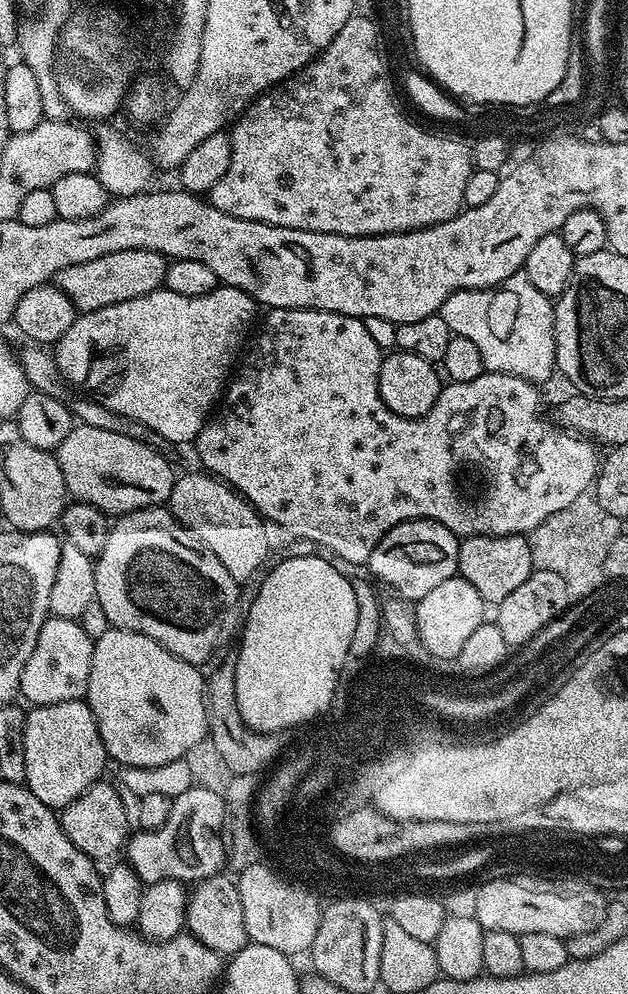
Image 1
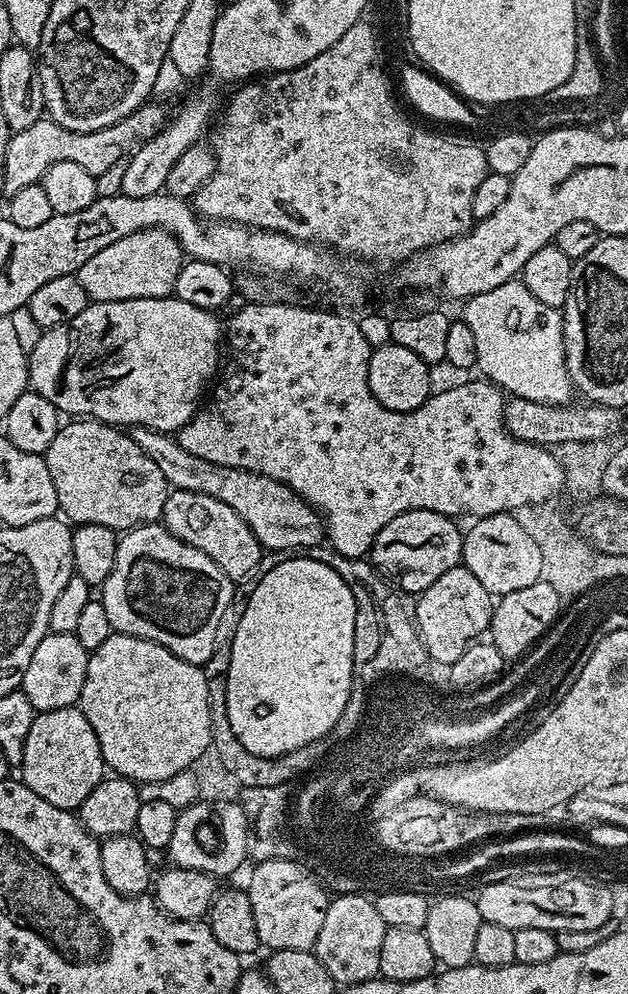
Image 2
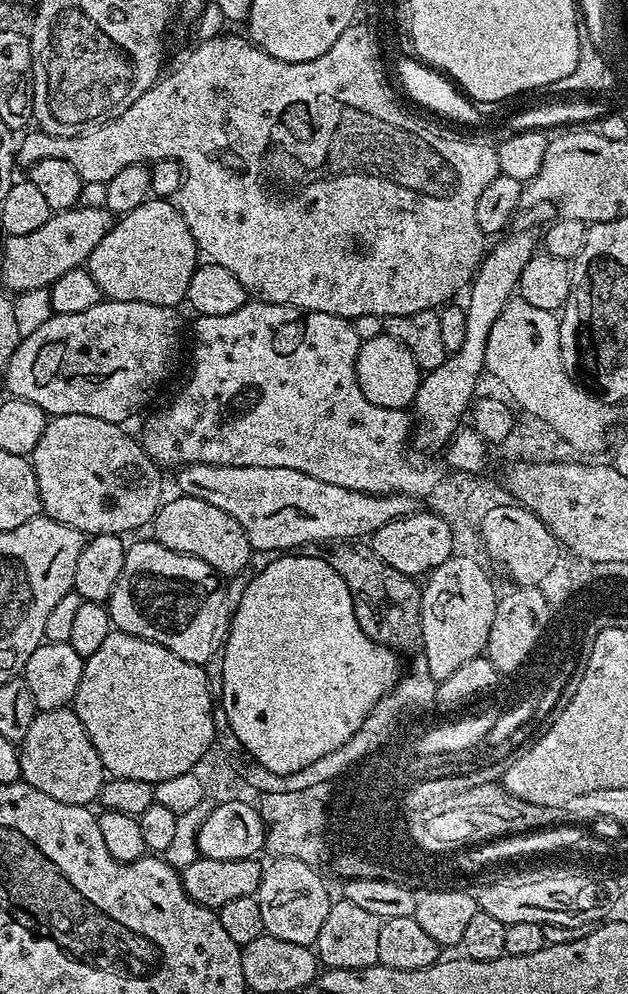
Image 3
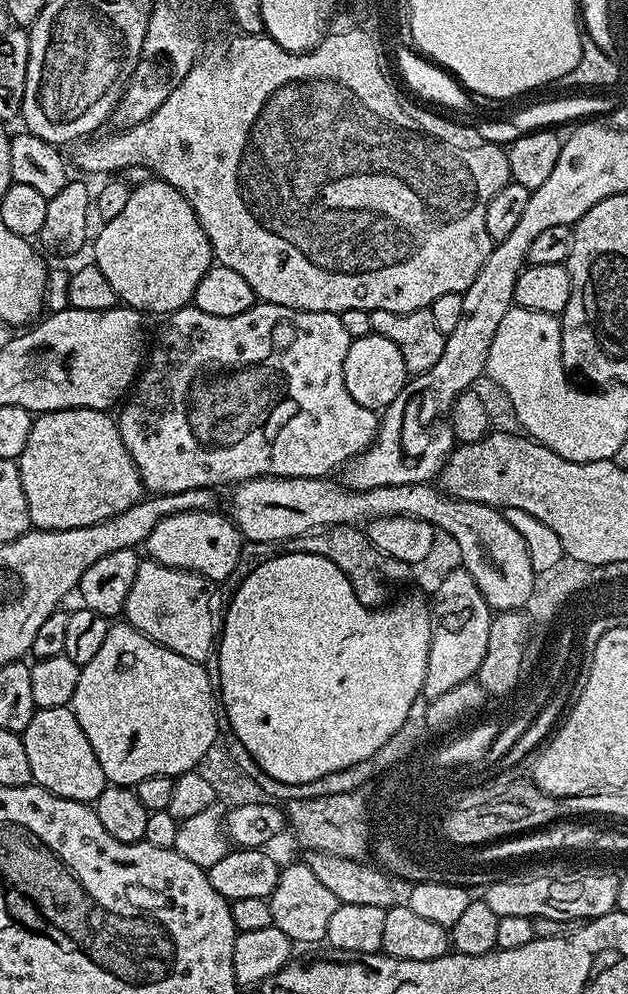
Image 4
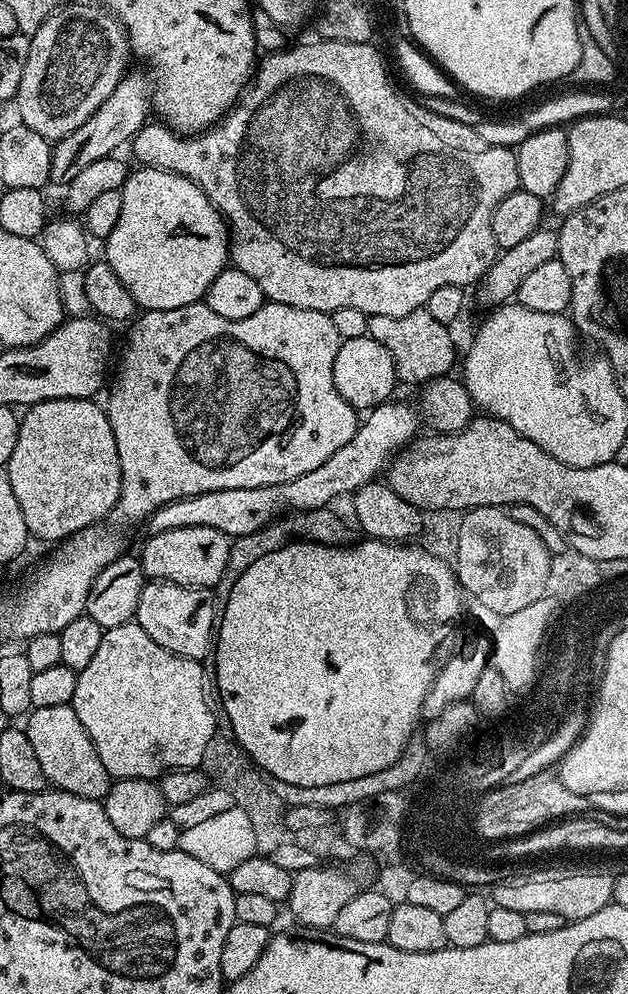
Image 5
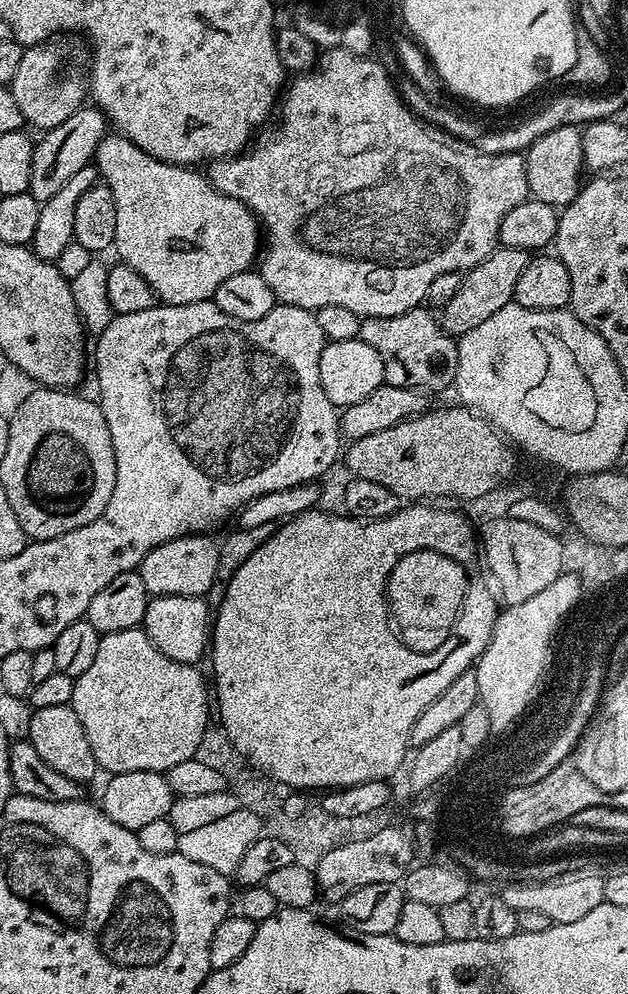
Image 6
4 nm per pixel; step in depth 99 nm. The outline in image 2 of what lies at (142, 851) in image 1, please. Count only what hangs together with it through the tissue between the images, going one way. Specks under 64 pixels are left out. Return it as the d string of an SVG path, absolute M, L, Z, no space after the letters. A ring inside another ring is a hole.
M197 800L189 808L178 811L174 834L166 849L171 863L177 868L202 870L217 878L236 872L250 854L250 821L237 801Z

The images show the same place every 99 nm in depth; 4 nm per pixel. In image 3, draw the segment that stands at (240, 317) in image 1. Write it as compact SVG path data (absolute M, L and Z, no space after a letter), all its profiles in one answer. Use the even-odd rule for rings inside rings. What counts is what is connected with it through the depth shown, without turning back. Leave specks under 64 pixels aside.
M105 299L98 306L90 306L82 314L53 314L34 334L23 337L20 345L14 350L14 354L8 363L8 369L2 373L2 380L8 387L7 395L17 400L34 402L49 417L61 416L62 414L90 414L90 418L102 418L111 424L123 425L135 414L136 408L140 408L152 396L152 391L168 376L168 367L172 364L172 351L176 348L176 339L180 336L180 316L176 308L166 306L150 306L150 302L122 302L121 300Z

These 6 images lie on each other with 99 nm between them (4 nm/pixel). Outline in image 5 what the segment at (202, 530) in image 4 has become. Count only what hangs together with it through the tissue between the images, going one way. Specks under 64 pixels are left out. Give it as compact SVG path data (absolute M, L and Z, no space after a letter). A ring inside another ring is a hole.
M182 526L182 530L166 530L166 534L148 536L145 541L138 559L149 581L165 580L187 588L211 589L226 569L232 544L222 530L210 530L210 526Z

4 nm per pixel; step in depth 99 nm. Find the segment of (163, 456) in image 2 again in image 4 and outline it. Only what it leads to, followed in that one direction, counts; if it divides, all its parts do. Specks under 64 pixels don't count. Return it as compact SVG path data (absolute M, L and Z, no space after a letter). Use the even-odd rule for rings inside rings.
M259 476L253 480L244 480L235 485L232 492L231 519L240 530L245 541L275 546L283 542L296 539L319 529L328 529L336 524L350 524L367 526L371 520L382 516L409 516L430 522L439 531L450 534L458 542L461 551L461 565L474 578L478 590L482 590L482 598L496 612L514 611L522 608L526 599L531 598L535 589L536 571L530 562L530 550L526 550L526 542L522 542L522 534L510 526L503 511L491 508L489 504L479 504L473 500L457 500L442 494L439 487L431 483L407 484L406 486L378 486L374 490L354 492L339 483L331 484L331 479L317 478L290 478L289 476Z

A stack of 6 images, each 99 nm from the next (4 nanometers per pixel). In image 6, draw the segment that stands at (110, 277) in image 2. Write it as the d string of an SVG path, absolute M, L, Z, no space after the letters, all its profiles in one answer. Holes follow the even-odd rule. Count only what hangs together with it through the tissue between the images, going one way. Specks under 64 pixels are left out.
M119 134L105 135L104 141L98 146L94 163L99 176L103 183L107 184L110 194L114 194L114 202L116 203L116 229L114 230L114 252L117 252L119 259L126 266L130 266L134 270L138 270L138 274L142 274L142 278L146 278L146 282L156 291L157 297L166 304L193 304L194 302L202 302L203 300L212 300L215 297L218 286L222 286L222 282L226 282L226 278L230 278L230 274L238 274L239 272L249 271L257 263L258 253L262 248L262 228L258 223L256 216L242 202L238 202L234 198L230 198L226 194L222 194L216 187L208 181L207 175L198 173L188 166L179 164L167 164L165 160L154 158L150 154L143 152L138 146L134 146L134 142L130 142L124 136Z

